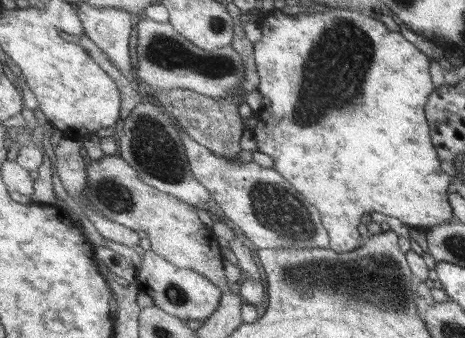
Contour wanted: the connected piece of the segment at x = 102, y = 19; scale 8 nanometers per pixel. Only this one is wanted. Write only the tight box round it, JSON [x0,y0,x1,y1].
[74,2,137,84]

